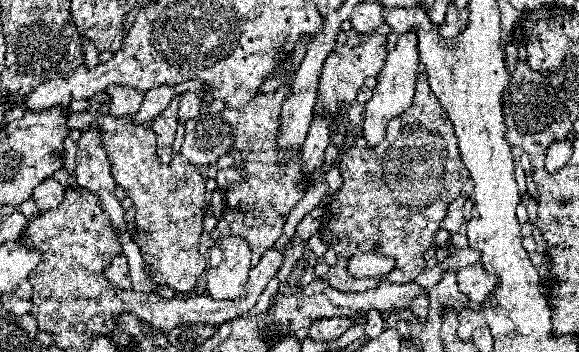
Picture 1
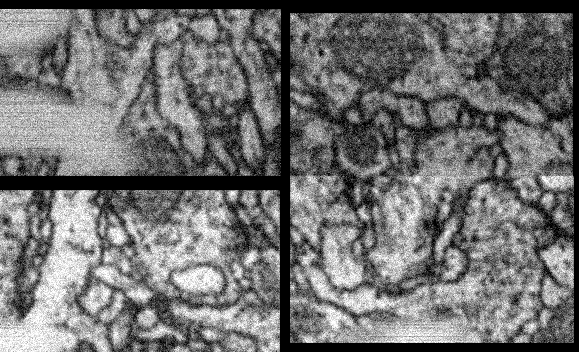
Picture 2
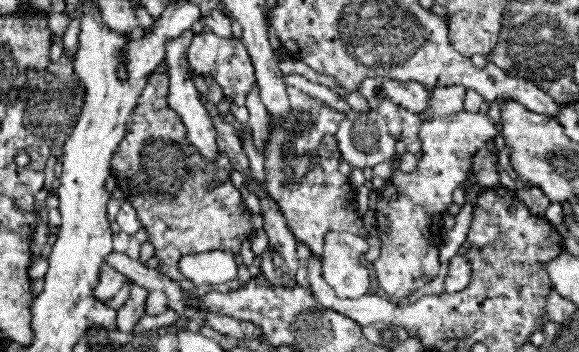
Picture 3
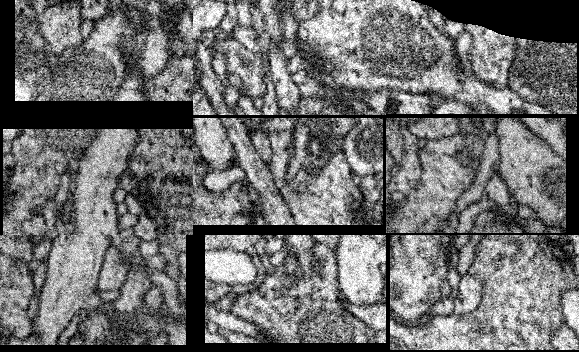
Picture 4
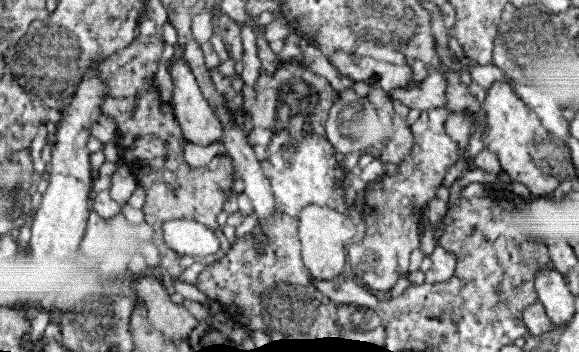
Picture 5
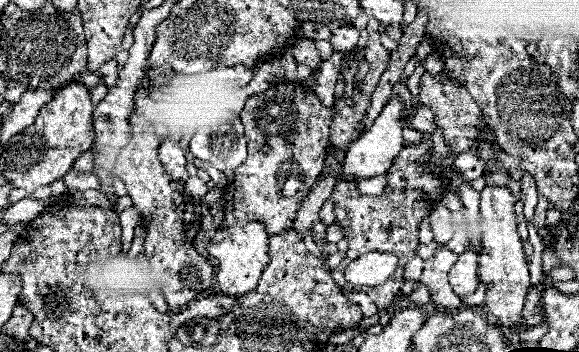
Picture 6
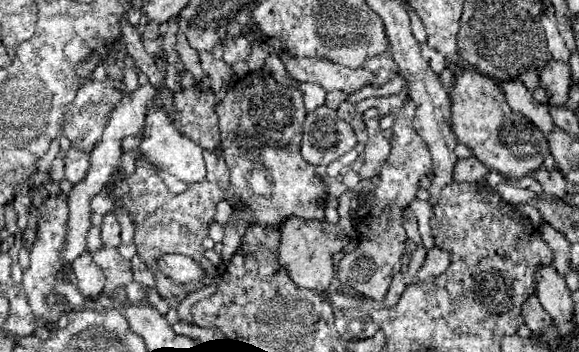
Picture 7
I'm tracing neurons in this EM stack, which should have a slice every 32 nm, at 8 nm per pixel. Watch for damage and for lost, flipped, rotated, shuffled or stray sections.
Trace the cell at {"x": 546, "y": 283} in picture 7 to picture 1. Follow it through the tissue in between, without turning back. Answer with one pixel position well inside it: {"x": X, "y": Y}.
{"x": 7, "y": 266}

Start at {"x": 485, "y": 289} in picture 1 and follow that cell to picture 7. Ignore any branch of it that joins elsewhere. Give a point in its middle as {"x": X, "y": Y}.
{"x": 90, "y": 278}

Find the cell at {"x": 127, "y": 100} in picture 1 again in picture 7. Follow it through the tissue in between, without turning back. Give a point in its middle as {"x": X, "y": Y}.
{"x": 390, "y": 104}

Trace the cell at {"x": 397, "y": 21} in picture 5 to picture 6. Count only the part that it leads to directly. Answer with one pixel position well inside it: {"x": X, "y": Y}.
{"x": 234, "y": 20}

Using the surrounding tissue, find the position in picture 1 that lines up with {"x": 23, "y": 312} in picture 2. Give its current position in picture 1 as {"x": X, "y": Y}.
{"x": 545, "y": 298}

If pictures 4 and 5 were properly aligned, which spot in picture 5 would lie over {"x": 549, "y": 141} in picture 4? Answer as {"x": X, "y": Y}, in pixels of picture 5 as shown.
{"x": 541, "y": 115}

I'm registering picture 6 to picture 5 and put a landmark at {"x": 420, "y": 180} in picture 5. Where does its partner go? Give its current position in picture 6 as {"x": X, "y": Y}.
{"x": 147, "y": 190}

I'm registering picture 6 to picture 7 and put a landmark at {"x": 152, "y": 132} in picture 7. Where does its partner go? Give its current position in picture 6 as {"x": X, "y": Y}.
{"x": 395, "y": 131}

